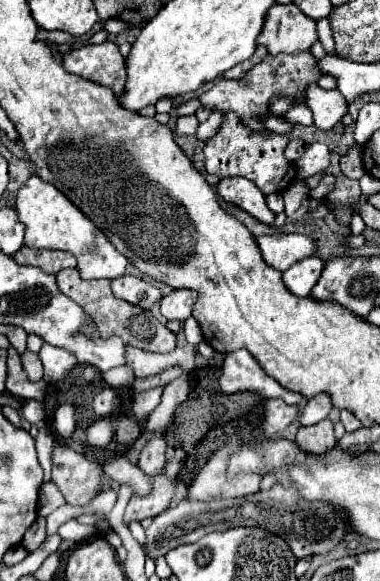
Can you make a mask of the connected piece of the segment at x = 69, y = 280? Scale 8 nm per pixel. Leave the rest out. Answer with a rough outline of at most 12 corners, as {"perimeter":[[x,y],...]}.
{"perimeter":[[56,273],[58,289],[84,309],[102,339],[118,335],[152,353],[176,335],[150,311],[116,299],[110,281]]}

